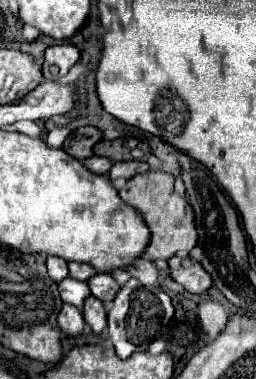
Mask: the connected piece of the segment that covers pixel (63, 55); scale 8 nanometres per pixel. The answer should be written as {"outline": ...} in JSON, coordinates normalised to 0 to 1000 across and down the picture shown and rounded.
{"outline":[[[211,119],[211,124],[188,124],[180,129],[180,145],[172,145],[172,166],[164,166],[164,193],[172,193],[172,208],[242,208],[266,182],[305,166],[313,156],[313,129],[297,119]]]}

